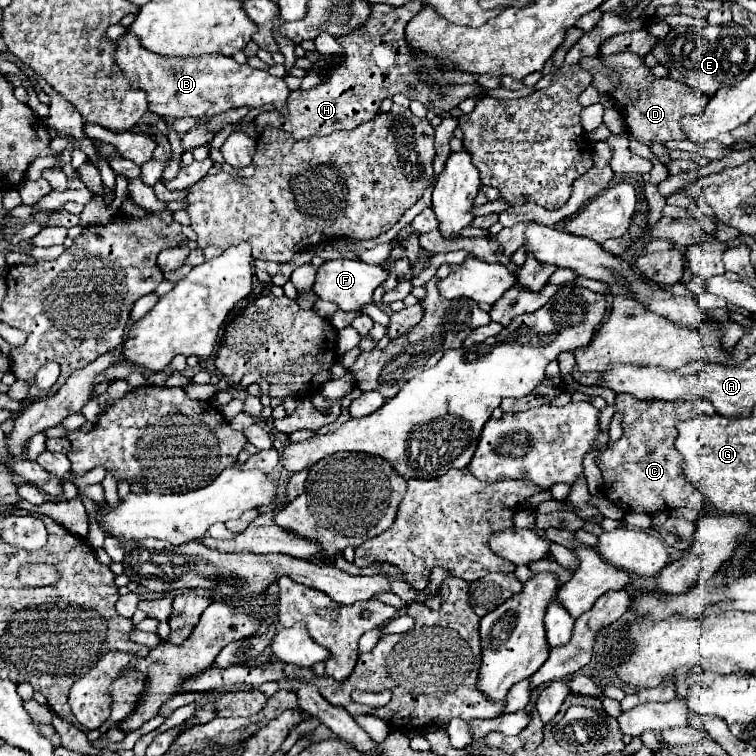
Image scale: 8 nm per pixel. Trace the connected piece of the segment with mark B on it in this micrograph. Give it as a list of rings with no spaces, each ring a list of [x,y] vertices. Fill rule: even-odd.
[[[129,30],[117,38],[117,64],[121,64],[125,78],[139,82],[137,86],[147,94],[149,110],[157,116],[207,120],[231,108],[261,108],[267,104],[275,104],[275,110],[283,110],[289,96],[283,78],[275,78],[247,64],[237,64],[233,58],[219,54],[207,54],[205,58],[165,58],[161,54],[149,54]]]

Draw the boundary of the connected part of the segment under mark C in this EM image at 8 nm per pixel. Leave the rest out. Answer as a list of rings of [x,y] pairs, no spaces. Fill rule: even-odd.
[[[617,394],[615,412],[623,416],[621,438],[607,446],[601,454],[603,494],[619,508],[641,514],[657,514],[675,508],[703,510],[703,500],[693,484],[683,474],[681,454],[673,446],[677,438],[677,420],[689,420],[695,416],[694,403],[689,402],[641,402],[631,394]]]

